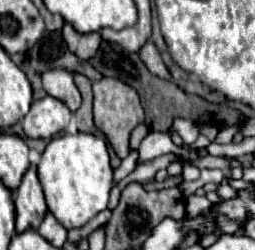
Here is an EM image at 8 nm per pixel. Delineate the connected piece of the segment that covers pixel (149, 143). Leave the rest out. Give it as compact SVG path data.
M151 131L143 141L141 141L141 147L137 149L139 151L139 159L137 159L137 165L141 163L147 163L155 157L161 157L161 155L167 155L167 153L174 153L177 155L186 155L193 150L207 147L210 144L209 139L200 134L197 141L191 145L177 146L171 141L171 135L169 133L161 133L161 131Z

